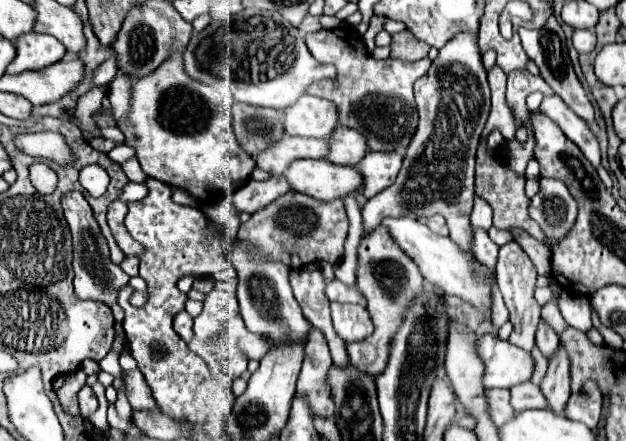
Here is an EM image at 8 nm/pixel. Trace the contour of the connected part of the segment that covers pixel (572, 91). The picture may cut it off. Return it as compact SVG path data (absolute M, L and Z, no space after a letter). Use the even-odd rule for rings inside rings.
M550 16L550 20L540 30L520 28L520 38L522 38L522 46L528 54L528 58L532 58L536 62L536 66L540 68L540 76L546 80L546 84L566 102L566 106L570 106L578 116L582 116L582 120L586 120L588 124L594 122L594 108L586 96L586 90L582 88L580 80L574 74L574 68L572 68L572 62L568 56L566 36L564 36L560 24L556 22L556 18Z

